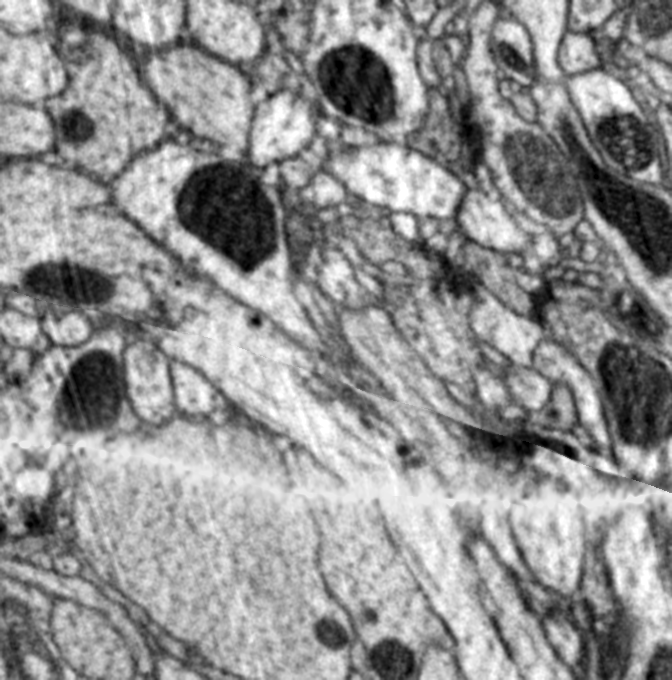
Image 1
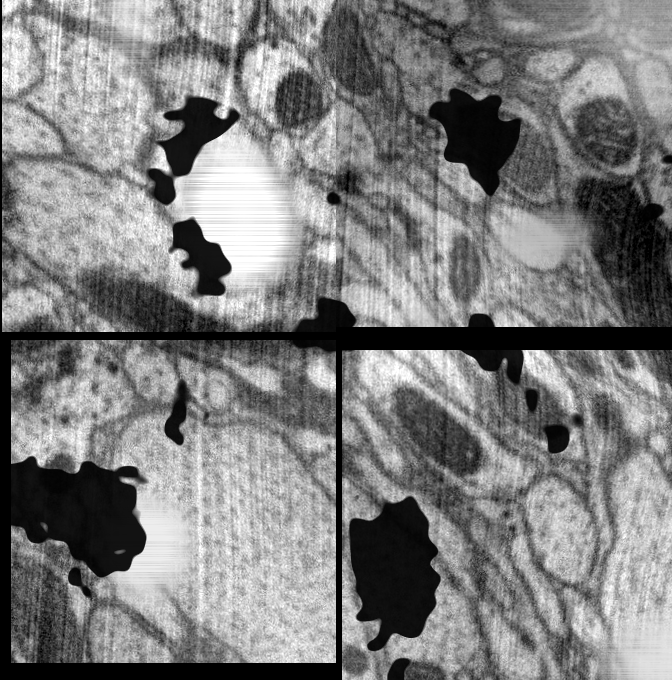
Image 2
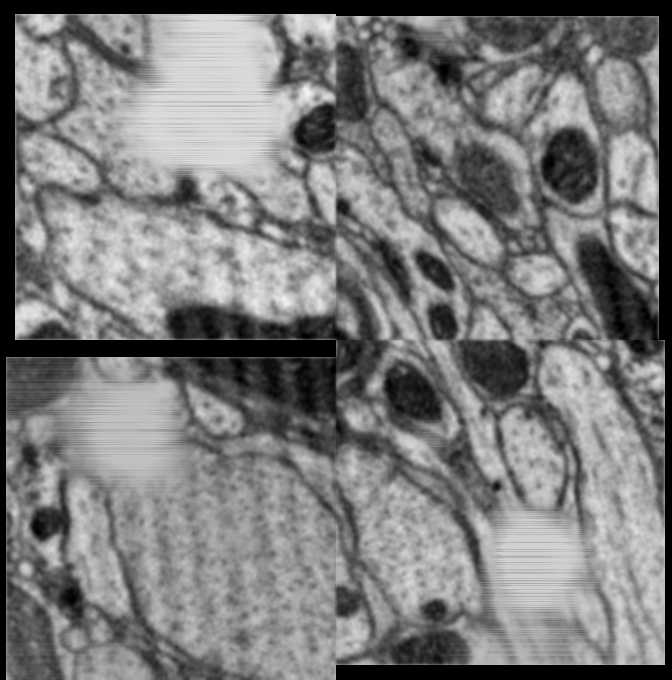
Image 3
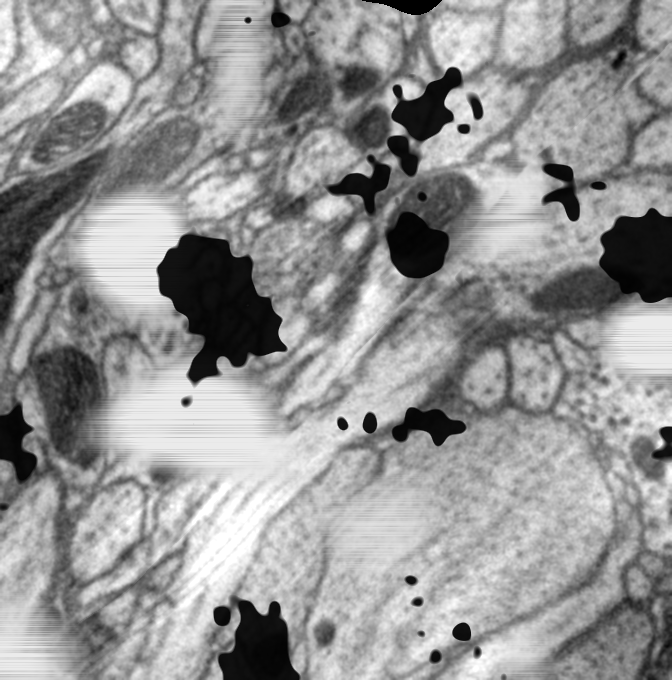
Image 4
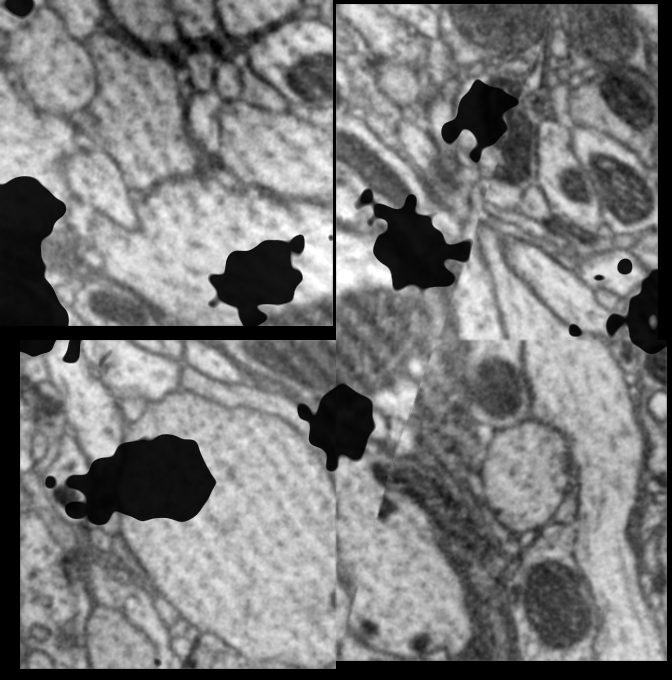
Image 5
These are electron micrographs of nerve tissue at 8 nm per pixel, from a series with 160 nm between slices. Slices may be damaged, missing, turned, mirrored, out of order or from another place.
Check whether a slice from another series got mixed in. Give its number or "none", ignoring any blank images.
none

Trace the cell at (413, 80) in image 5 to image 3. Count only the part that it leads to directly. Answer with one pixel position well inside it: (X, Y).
(404, 171)

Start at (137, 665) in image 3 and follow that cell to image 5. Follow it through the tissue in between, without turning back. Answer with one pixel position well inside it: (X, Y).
(125, 662)

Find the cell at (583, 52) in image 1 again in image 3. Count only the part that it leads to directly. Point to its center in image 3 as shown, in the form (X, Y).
(505, 102)

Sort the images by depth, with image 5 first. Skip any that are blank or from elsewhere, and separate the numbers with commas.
5, 3, 2, 4, 1

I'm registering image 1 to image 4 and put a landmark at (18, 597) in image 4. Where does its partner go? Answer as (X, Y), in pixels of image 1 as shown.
(621, 594)

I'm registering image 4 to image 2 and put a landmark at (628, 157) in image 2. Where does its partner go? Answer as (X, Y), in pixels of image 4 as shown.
(39, 155)

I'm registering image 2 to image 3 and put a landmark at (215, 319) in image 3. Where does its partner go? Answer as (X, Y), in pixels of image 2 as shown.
(181, 315)

